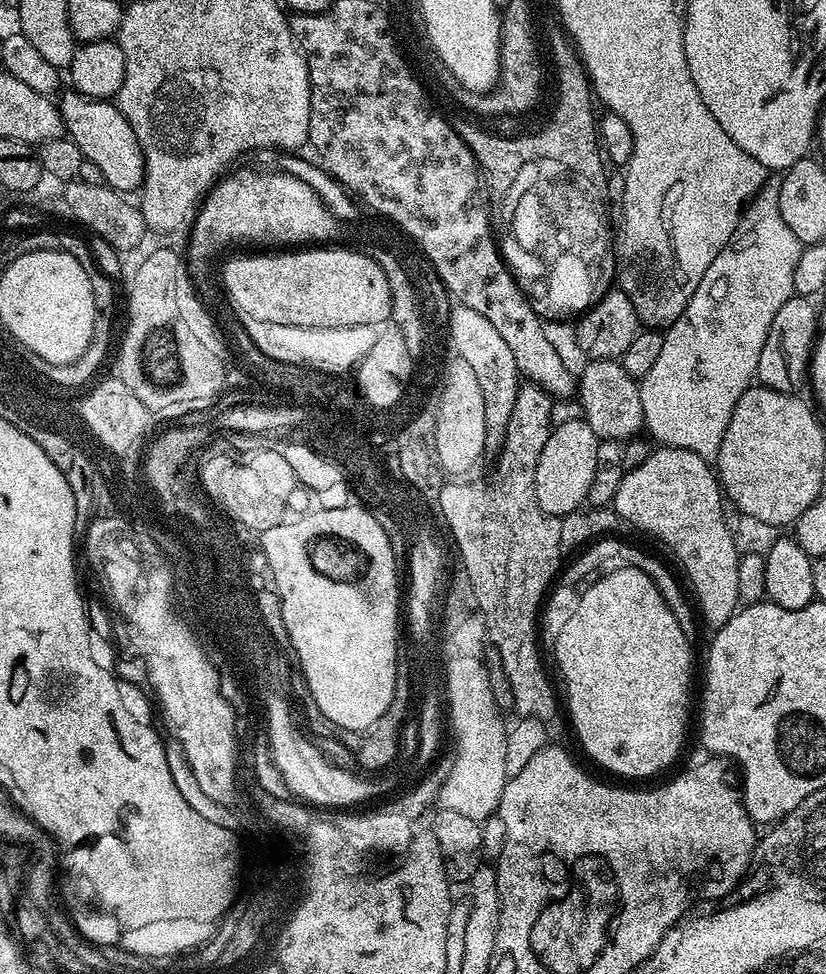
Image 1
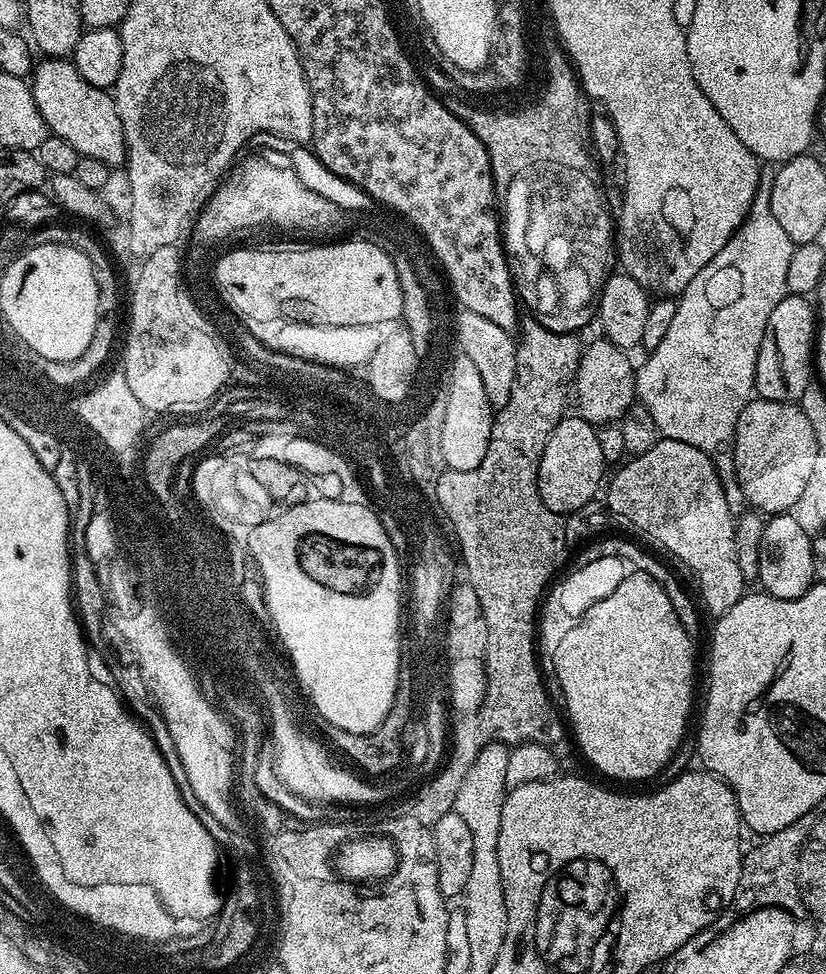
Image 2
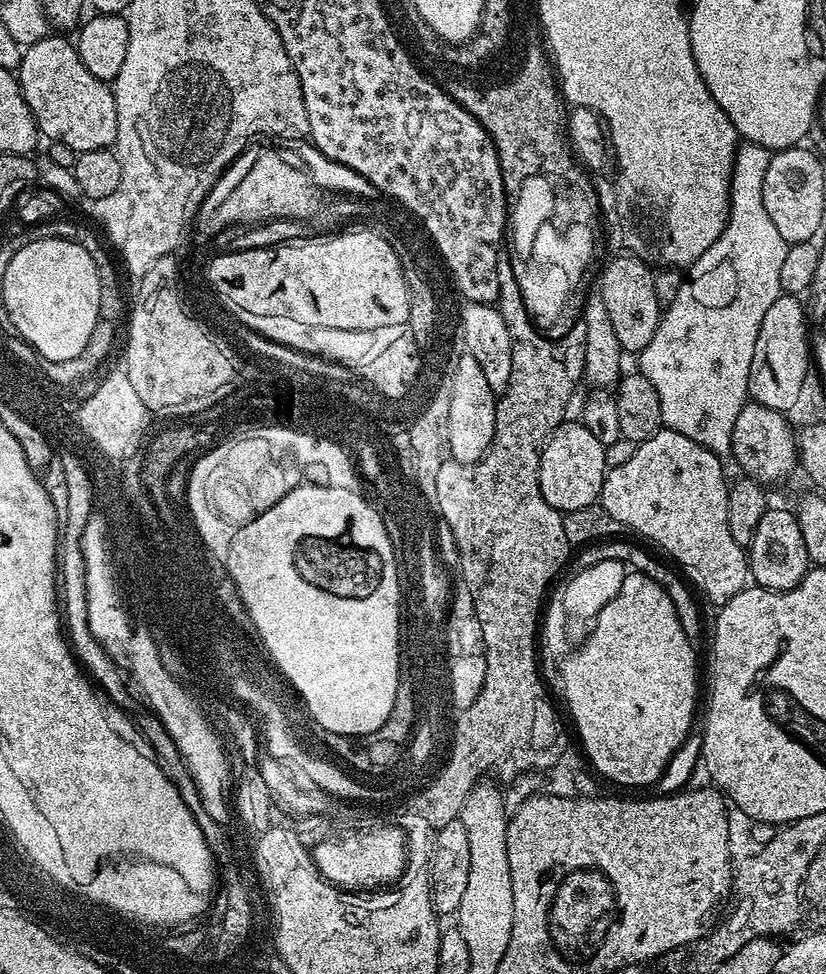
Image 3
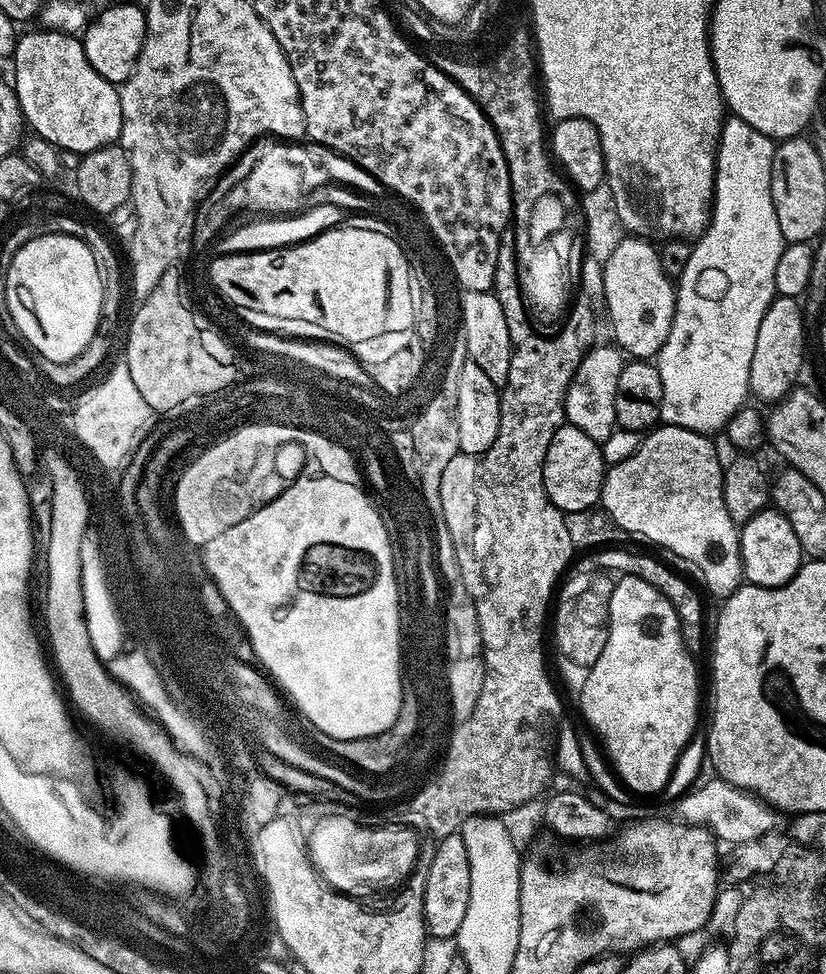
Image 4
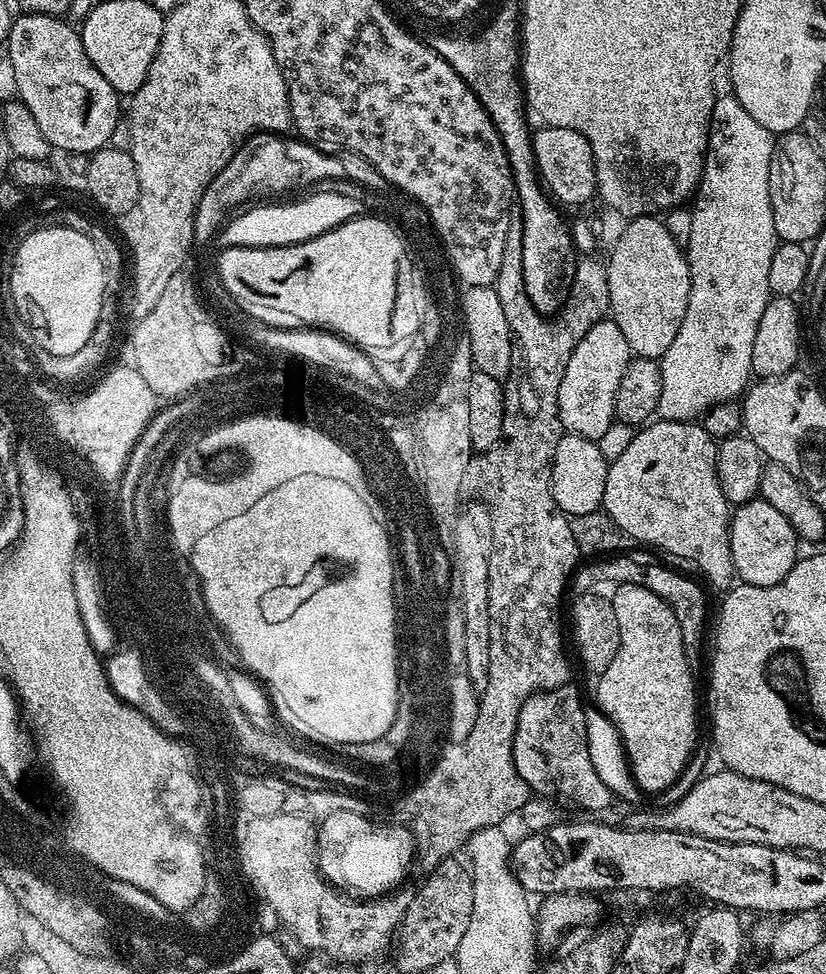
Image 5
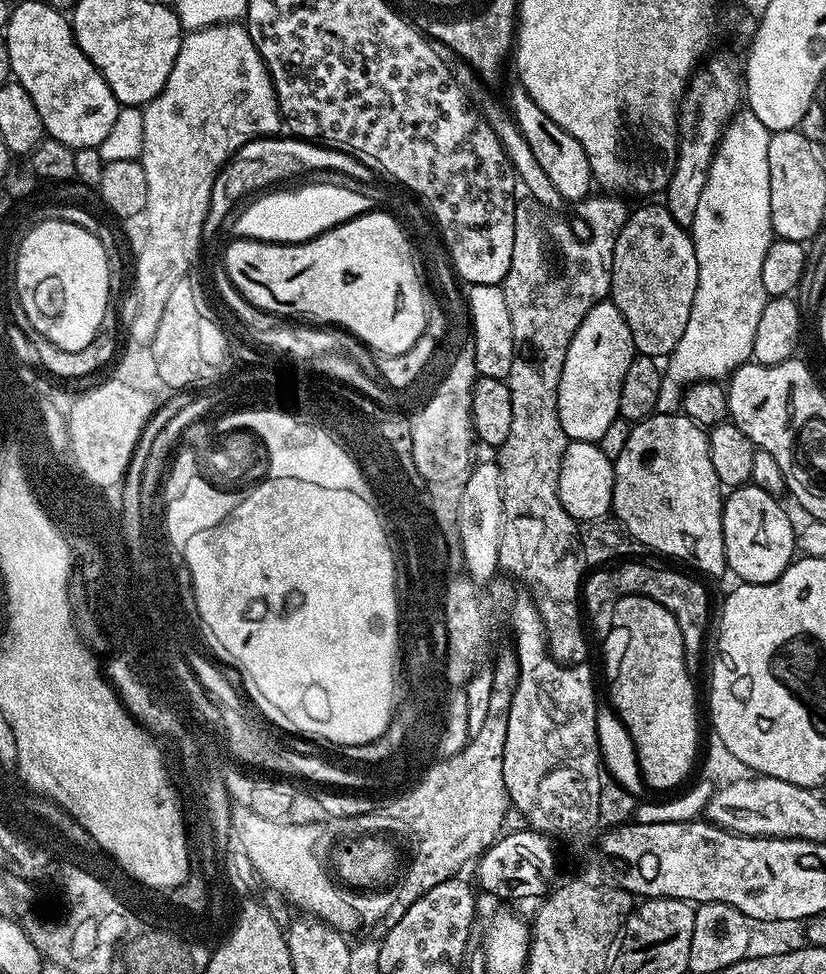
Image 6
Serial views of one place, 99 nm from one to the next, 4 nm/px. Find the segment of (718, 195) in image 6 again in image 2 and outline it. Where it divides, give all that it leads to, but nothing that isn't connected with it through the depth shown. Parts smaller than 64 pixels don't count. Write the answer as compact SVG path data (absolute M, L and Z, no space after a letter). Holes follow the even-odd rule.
M768 174L761 175L760 185L756 191L756 197L748 217L744 219L740 229L730 238L730 242L726 242L726 246L722 246L722 250L718 250L718 254L714 254L714 258L709 264L702 266L702 270L690 282L690 286L686 286L686 290L680 293L676 300L674 318L671 320L662 342L658 342L658 346L647 353L648 361L636 368L636 394L639 403L644 404L646 410L650 410L650 418L654 418L654 426L657 433L665 440L677 440L678 442L686 442L686 446L698 446L698 450L702 450L711 458L712 465L715 466L718 478L722 482L722 494L726 494L726 506L730 506L730 514L733 518L741 516L743 512L749 511L750 508L748 501L745 500L742 494L742 486L738 482L736 467L734 466L734 446L732 443L736 437L738 414L742 414L742 410L754 396L758 350L762 346L762 334L766 334L766 322L770 322L770 314L773 312L774 306L778 306L778 302L782 302L782 298L789 295L788 287L786 286L786 269L790 262L790 254L794 245L792 239L786 235L786 230L782 230L781 224L775 220L774 214L770 210L771 189L772 176Z

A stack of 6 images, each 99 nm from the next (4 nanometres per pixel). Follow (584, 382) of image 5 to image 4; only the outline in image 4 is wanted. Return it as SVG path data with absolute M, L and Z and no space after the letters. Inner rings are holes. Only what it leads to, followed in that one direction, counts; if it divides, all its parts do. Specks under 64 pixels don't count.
M611 343L593 346L582 358L564 399L564 419L573 424L582 434L594 438L596 444L602 445L618 428L614 414L614 394L618 394L618 374L626 363L625 353Z

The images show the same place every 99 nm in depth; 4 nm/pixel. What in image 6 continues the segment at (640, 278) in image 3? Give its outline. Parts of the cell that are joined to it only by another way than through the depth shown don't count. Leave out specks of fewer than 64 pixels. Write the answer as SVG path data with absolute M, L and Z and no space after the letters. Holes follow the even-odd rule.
M648 204L629 215L614 246L610 300L618 306L622 318L626 318L639 355L653 358L672 355L686 331L686 322L690 322L694 290L698 290L694 242L686 229L674 222L667 207Z

